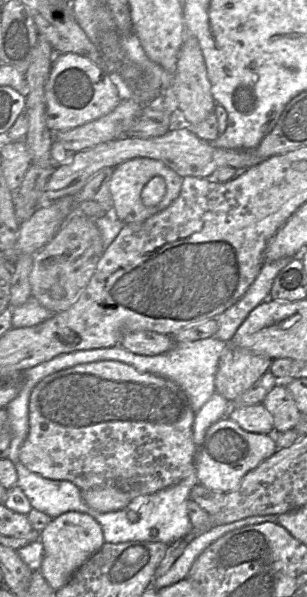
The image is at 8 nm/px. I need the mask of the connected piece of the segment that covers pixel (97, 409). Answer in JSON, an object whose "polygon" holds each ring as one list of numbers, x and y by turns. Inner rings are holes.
{"polygon":[[115,360,80,364,48,375,33,388,29,398,29,431,19,450,19,459,32,473,49,480,72,482,81,491,102,486,116,486,135,495,153,494,180,482,190,473,192,462,195,467,194,418,195,412,191,408,186,392,180,385,170,379,138,371,131,365]]}

